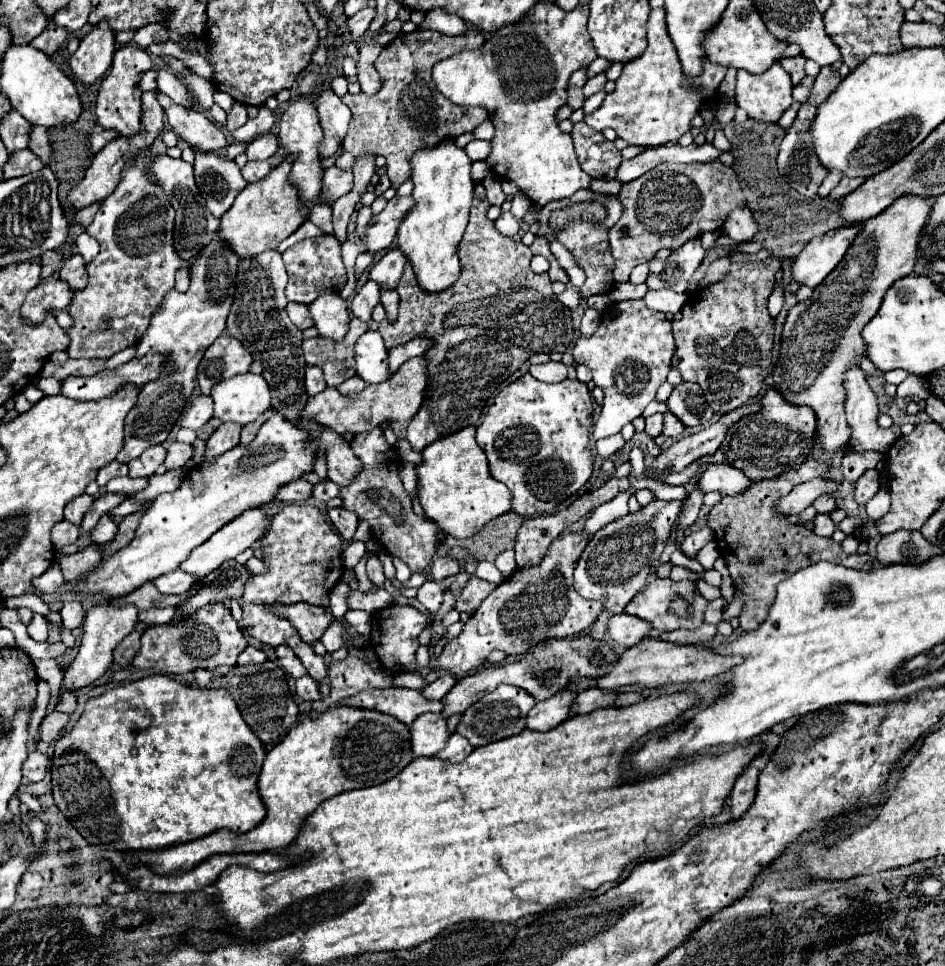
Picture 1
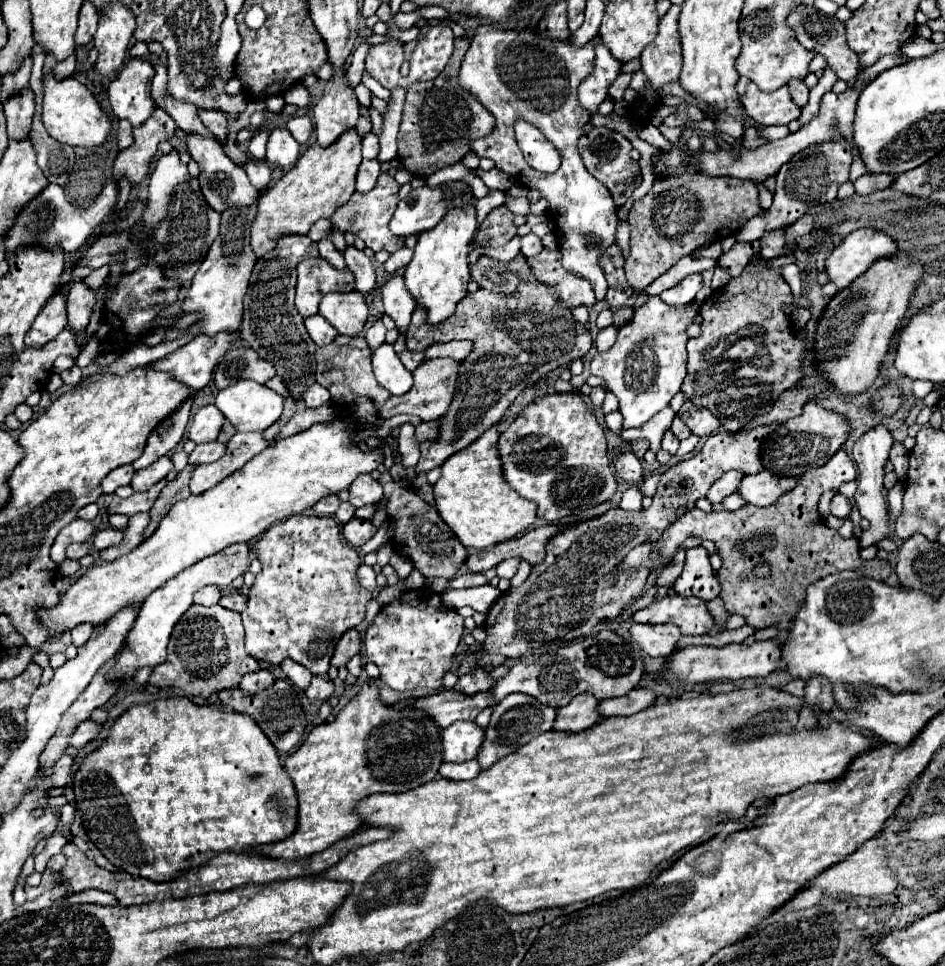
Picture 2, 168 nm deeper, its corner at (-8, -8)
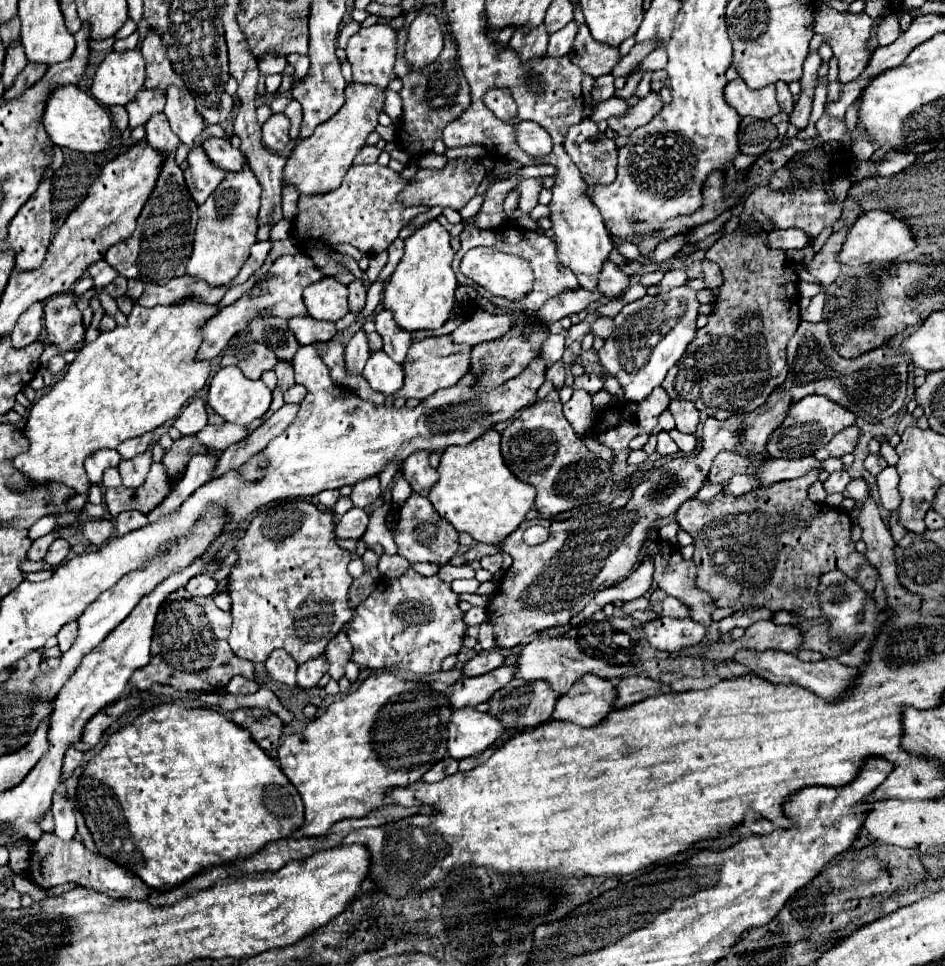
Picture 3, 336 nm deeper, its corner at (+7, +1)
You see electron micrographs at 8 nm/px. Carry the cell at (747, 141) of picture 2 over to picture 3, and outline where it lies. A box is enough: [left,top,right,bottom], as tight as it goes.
[738,117,778,157]

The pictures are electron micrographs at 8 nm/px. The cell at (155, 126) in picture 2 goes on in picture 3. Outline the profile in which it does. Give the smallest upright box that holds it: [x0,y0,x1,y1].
[126,89,166,129]

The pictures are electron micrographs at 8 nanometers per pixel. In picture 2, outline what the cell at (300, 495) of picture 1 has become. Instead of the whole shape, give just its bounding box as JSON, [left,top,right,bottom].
[311,494,339,516]

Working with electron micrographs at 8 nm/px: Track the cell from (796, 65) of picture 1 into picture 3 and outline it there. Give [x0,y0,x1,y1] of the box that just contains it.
[776,81,794,115]

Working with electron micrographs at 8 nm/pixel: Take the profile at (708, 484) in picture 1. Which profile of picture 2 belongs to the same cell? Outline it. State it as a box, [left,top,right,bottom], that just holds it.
[735,470,795,506]

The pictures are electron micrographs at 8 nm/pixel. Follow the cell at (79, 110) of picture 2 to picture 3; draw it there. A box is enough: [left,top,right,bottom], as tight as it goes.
[44,85,112,153]

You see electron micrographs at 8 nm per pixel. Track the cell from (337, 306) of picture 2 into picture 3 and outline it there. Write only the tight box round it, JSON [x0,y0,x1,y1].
[304,277,348,321]

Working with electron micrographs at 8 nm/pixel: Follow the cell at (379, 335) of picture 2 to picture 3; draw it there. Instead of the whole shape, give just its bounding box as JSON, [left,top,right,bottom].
[344,329,370,373]

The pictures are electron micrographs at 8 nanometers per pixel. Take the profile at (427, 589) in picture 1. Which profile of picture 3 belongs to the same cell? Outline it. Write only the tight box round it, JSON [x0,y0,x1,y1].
[452,579,480,595]

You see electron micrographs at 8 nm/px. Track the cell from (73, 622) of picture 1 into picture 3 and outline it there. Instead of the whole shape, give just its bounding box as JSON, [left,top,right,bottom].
[58,621,78,653]

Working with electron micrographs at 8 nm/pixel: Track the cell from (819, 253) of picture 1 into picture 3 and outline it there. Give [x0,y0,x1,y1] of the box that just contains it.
[838,211,916,267]

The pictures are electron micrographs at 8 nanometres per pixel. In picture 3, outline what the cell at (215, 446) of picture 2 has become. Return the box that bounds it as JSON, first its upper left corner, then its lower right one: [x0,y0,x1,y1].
[196,423,252,451]

